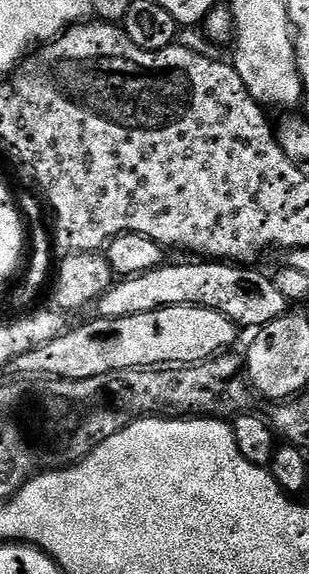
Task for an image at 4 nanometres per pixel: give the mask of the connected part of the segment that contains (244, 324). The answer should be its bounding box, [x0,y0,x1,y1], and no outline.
[95,259,291,331]

